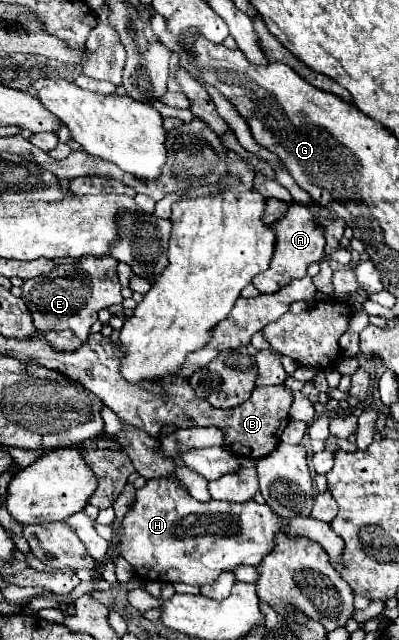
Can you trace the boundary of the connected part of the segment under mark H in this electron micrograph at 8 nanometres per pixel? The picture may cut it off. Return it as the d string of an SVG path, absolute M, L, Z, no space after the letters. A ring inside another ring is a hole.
M151 479L145 487L137 489L137 499L123 519L123 529L121 557L131 563L143 581L167 579L169 583L189 583L195 587L213 583L223 571L231 571L237 565L257 567L275 545L273 535L279 529L321 543L331 561L339 561L343 553L343 539L335 537L331 523L313 517L283 519L275 515L269 505L255 501L229 503L211 499L209 503L201 503L175 479Z

